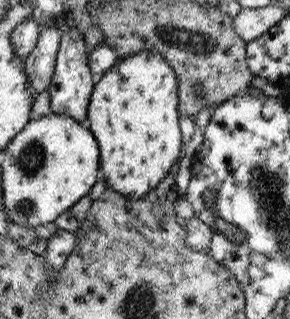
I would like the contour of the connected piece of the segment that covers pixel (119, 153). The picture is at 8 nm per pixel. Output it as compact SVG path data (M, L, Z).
M142 50L137 55L119 59L96 82L89 104L89 129L101 147L102 176L108 189L138 200L148 195L176 166L182 152L180 120L178 120L178 76L176 70L158 50Z

